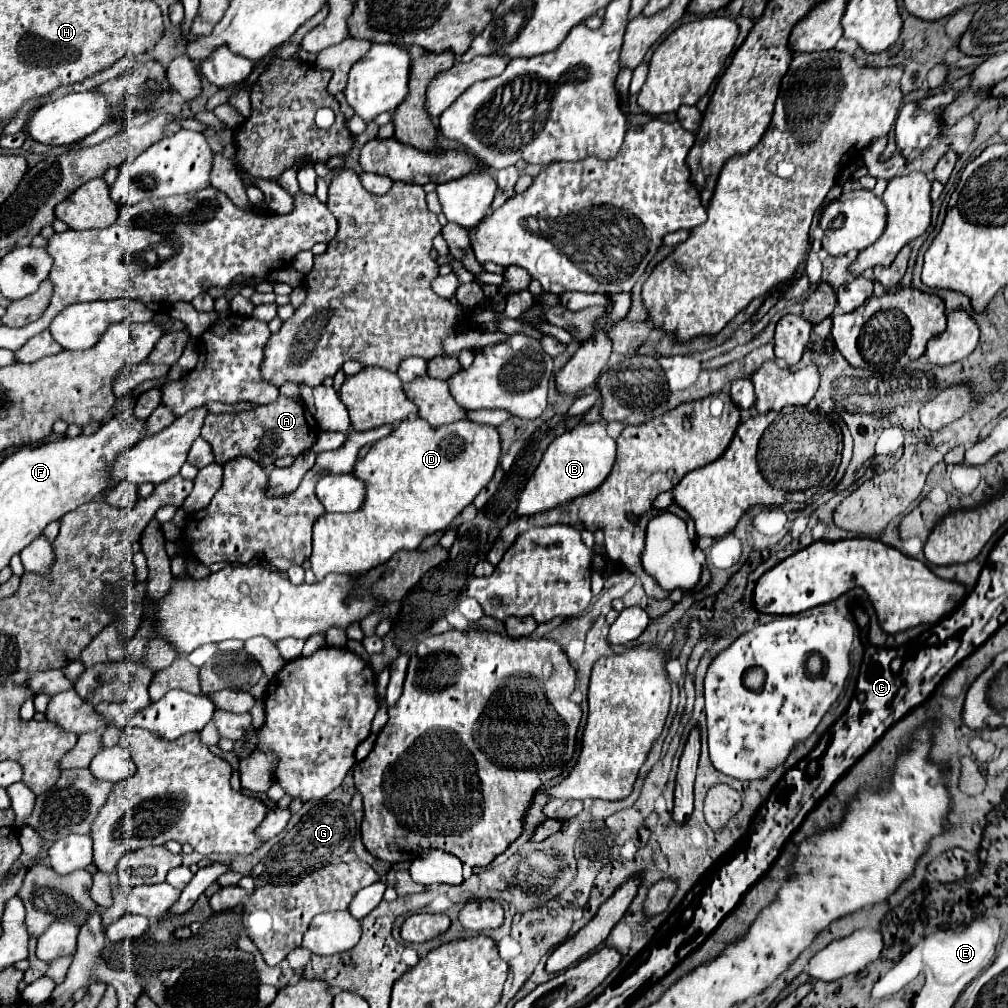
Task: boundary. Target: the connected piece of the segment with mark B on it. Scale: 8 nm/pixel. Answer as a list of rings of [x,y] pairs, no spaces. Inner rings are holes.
[[[605,422],[579,424],[571,432],[555,438],[545,450],[539,466],[529,476],[515,510],[517,516],[535,516],[551,508],[563,506],[579,496],[585,496],[599,488],[609,476],[615,462],[615,440],[607,434]]]

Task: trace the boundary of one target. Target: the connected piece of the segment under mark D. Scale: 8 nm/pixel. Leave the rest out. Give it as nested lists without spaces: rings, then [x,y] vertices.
[[[421,418],[399,422],[397,428],[389,436],[375,442],[367,456],[353,468],[353,476],[361,478],[367,486],[361,510],[349,514],[321,514],[313,524],[313,552],[309,562],[315,578],[323,580],[331,572],[357,576],[385,564],[397,550],[415,550],[425,536],[447,528],[453,518],[473,502],[473,498],[493,478],[499,456],[501,440],[493,426],[483,426],[469,420],[439,428],[429,426],[429,422]]]

